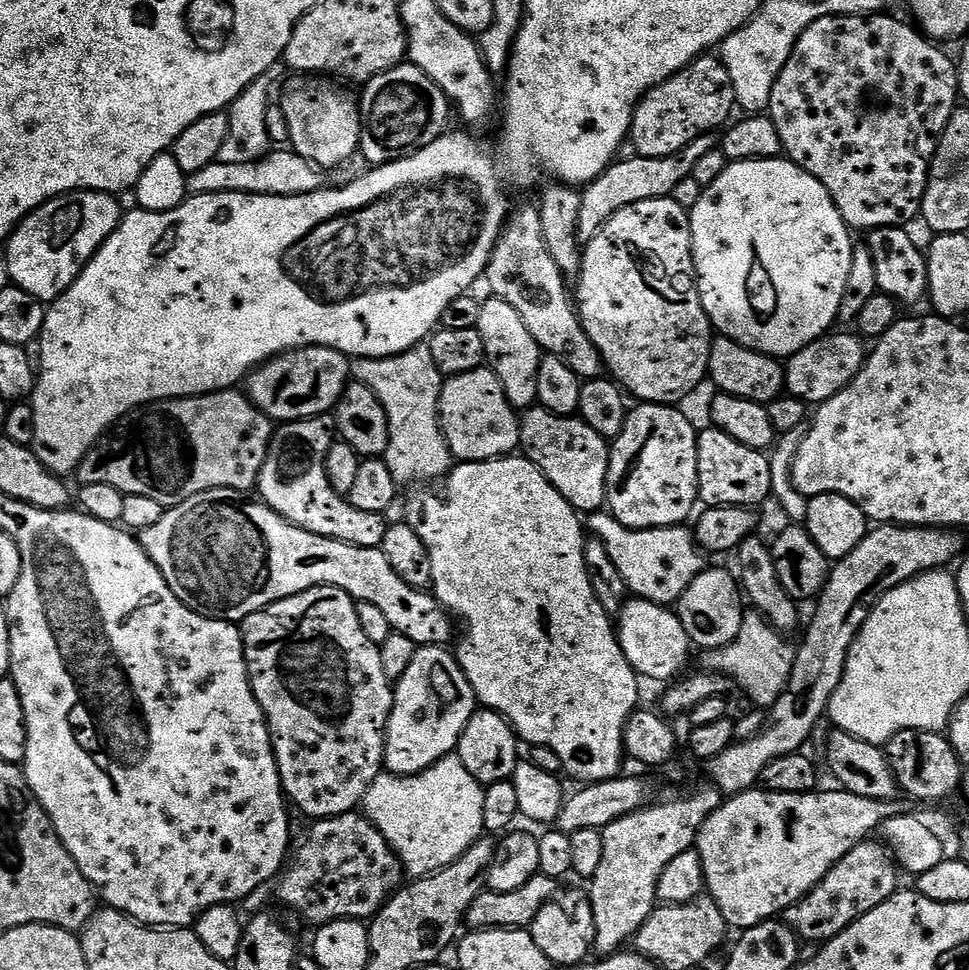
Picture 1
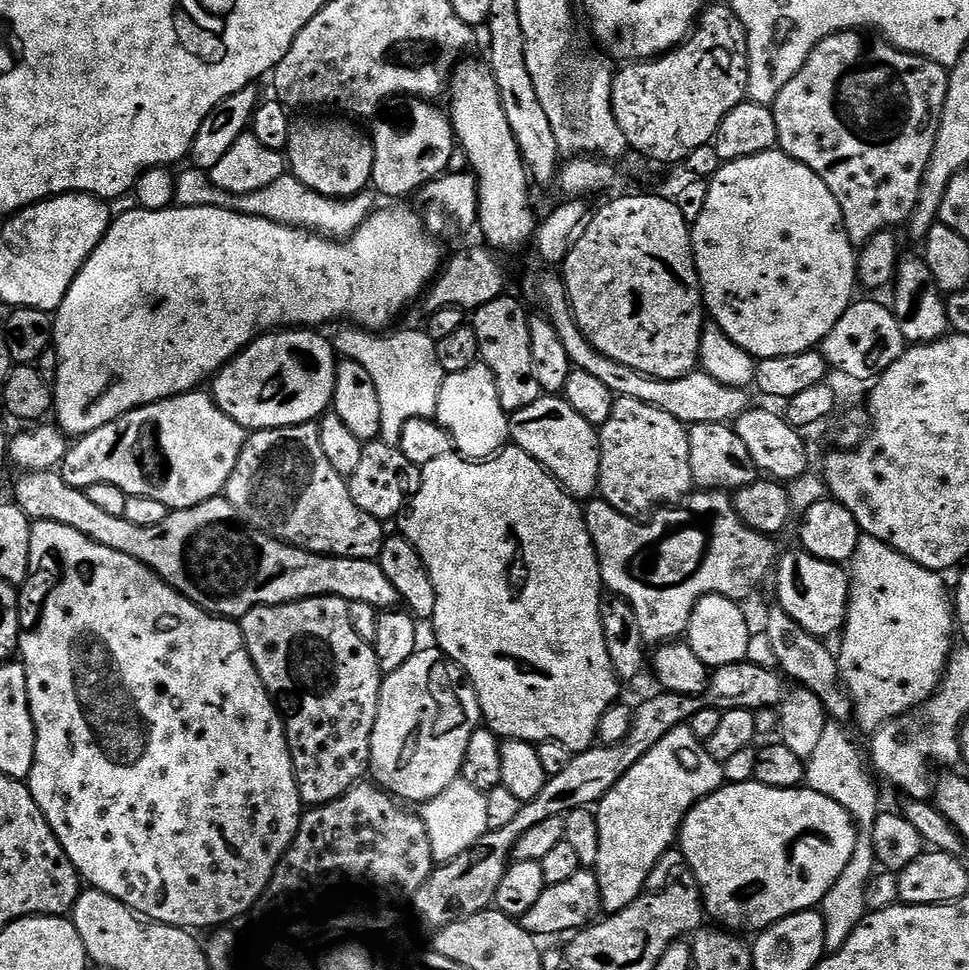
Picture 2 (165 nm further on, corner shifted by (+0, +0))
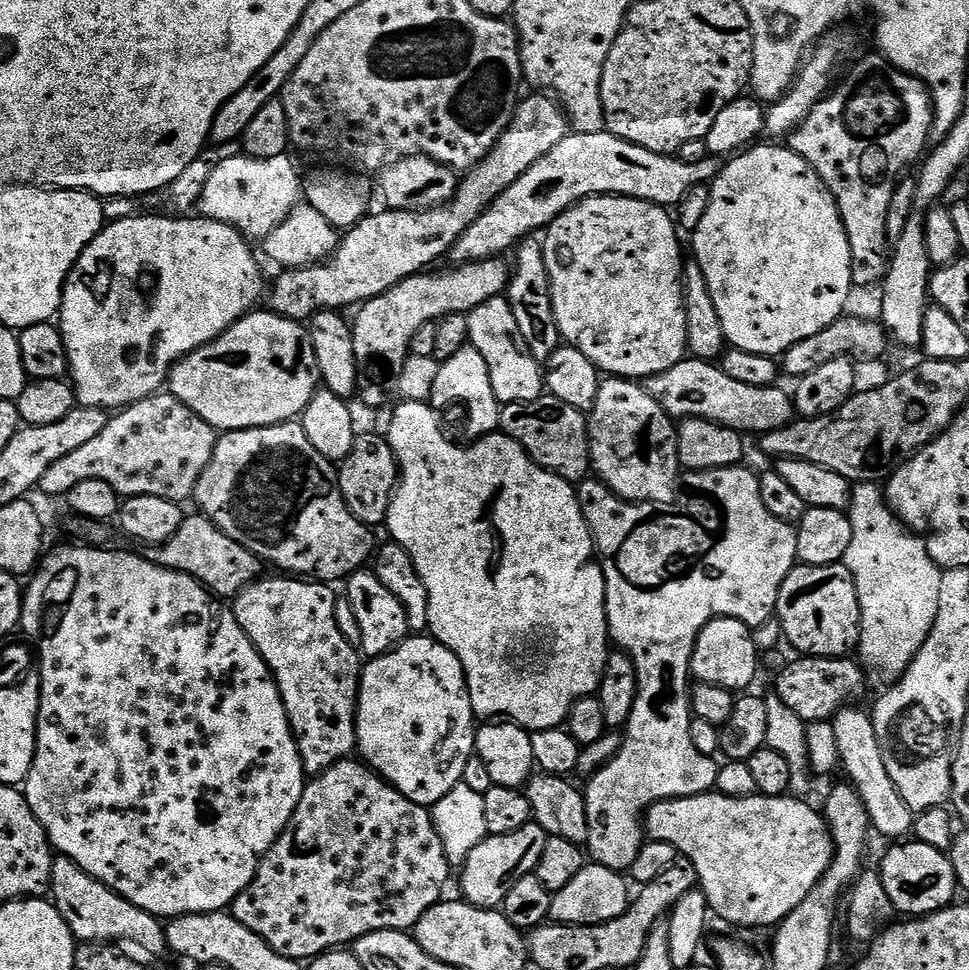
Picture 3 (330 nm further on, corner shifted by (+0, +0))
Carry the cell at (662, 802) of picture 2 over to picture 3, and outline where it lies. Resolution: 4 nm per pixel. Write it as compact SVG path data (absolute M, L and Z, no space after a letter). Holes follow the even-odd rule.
M744 467L719 468L709 472L691 473L687 477L689 479L688 485L685 488L683 485L682 495L671 504L637 504L630 500L624 500L615 492L611 492L603 480L599 478L585 479L578 488L580 509L586 518L588 529L592 532L592 539L596 541L598 559L604 570L604 589L606 590L604 605L608 615L608 634L611 643L617 649L627 652L638 670L638 694L634 702L634 710L626 725L626 731L623 733L624 745L620 747L615 758L601 772L596 772L590 777L587 781L588 788L583 789L586 814L590 822L590 834L586 845L587 855L590 857L591 863L601 864L621 874L631 873L638 854L644 848L646 829L642 817L652 805L663 800L677 800L683 796L701 796L703 792L711 792L716 787L716 779L720 773L717 761L706 754L698 754L698 750L694 750L694 742L690 738L690 726L694 719L694 713L688 680L690 681L692 655L694 654L694 646L698 642L698 634L717 616L741 620L747 628L759 630L768 619L771 621L775 617L776 603L778 602L778 594L782 590L782 582L786 582L790 570L798 563L796 528L774 518L774 514L770 514L770 510L766 510L766 505L762 502L759 475Z

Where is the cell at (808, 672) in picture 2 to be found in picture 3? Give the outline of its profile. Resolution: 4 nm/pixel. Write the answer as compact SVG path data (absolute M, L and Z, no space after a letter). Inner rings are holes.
M848 706L836 713L830 723L834 726L834 734L838 737L838 758L845 772L847 783L855 788L866 806L868 823L871 831L885 836L888 842L900 842L904 836L913 831L914 814L906 806L906 798L898 794L898 786L890 779L886 770L886 762L882 758L882 746L878 746L878 730L874 730L874 722L867 711Z

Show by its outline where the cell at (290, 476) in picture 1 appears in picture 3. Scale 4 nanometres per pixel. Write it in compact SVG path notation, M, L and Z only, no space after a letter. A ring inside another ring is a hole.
M300 422L271 424L265 428L243 428L241 432L223 433L216 441L216 449L210 458L210 466L206 466L206 470L202 470L202 478L198 478L198 486L194 493L194 504L200 507L197 509L203 515L216 523L218 530L222 530L230 538L234 538L234 542L246 546L246 550L254 553L261 562L268 563L269 560L276 567L276 570L284 574L295 574L300 578L311 578L316 582L333 582L332 580L344 582L352 573L361 571L367 565L364 563L367 560L369 563L374 556L373 529L367 524L358 522L358 518L354 518L354 514L350 514L350 510L342 498L337 465L331 460L322 458L322 454L318 454L318 450L314 450L314 445L310 443L310 438L306 438L306 430L303 423Z

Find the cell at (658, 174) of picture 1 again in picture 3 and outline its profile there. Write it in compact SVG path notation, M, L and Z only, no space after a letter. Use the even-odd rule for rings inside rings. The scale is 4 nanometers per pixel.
M504 258L479 260L449 267L449 272L428 270L418 276L407 276L398 286L359 305L360 313L351 321L356 365L366 377L358 385L358 400L368 408L391 405L392 395L395 397L400 391L400 375L409 358L415 332L445 316L473 312L482 302L504 296L510 279L510 264L506 261Z

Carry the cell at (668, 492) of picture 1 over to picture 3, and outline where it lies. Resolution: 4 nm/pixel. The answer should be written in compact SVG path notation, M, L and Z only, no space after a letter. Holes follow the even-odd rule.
M604 378L601 379L600 389L598 390L598 398L594 402L590 415L587 417L588 422L588 454L590 457L590 468L599 479L603 480L605 486L611 492L615 492L617 496L624 500L630 500L637 504L671 504L677 499L678 484L676 488L676 479L682 475L680 459L678 458L678 446L676 445L677 425L674 423L673 417L666 414L666 410L662 410L662 406L658 406L658 402L654 402L654 398L650 398L650 394L637 381L627 378Z

